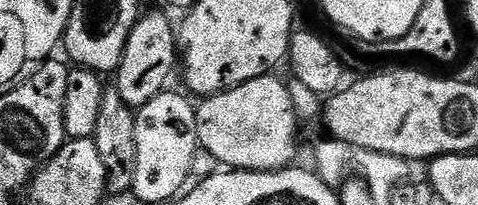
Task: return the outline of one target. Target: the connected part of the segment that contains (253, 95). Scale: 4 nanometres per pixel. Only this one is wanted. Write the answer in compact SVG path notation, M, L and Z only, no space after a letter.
M276 74L260 75L230 91L220 91L200 100L197 107L197 138L200 146L225 169L239 171L279 171L294 162L297 155L299 120L291 105L288 86L276 79Z

